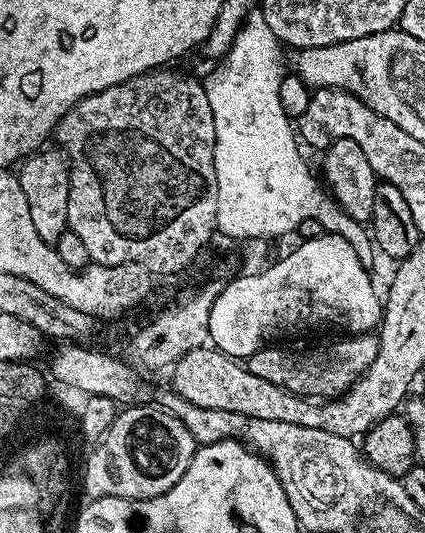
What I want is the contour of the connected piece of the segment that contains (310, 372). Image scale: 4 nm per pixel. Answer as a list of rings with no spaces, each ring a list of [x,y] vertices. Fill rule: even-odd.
[[[376,332],[349,335],[341,340],[345,341],[337,341],[326,349],[266,347],[248,357],[247,368],[251,375],[259,375],[259,379],[267,379],[267,383],[275,383],[275,387],[283,387],[289,393],[300,397],[340,397],[365,374],[379,355],[379,336]]]

